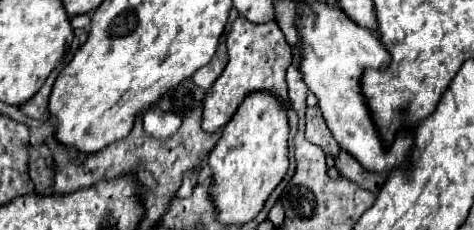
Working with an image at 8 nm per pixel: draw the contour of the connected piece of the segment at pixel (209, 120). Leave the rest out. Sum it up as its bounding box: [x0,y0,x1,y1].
[203,16,293,132]

